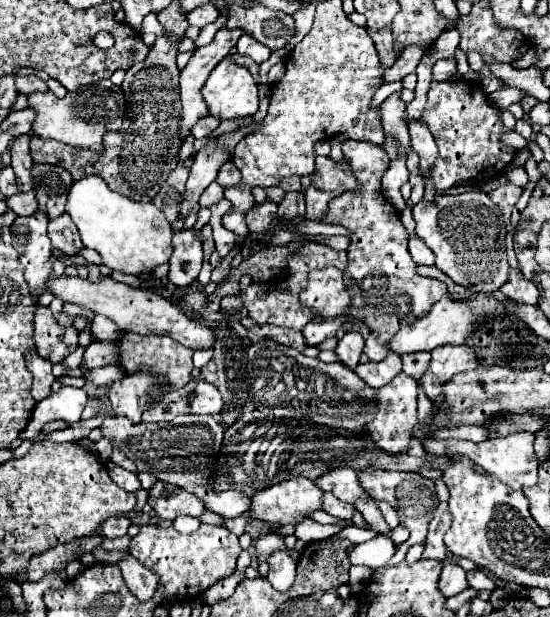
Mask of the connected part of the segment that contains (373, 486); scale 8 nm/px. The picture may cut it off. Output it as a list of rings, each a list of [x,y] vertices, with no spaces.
[[[362,469],[356,471],[356,475],[360,485],[368,491],[368,495],[374,501],[386,501],[398,511],[400,525],[410,529],[410,539],[404,545],[412,547],[416,543],[424,543],[428,523],[432,519],[432,513],[436,511],[436,503],[440,503],[434,491],[434,481],[424,479],[418,473],[402,473],[402,471],[388,471],[388,469]]]

